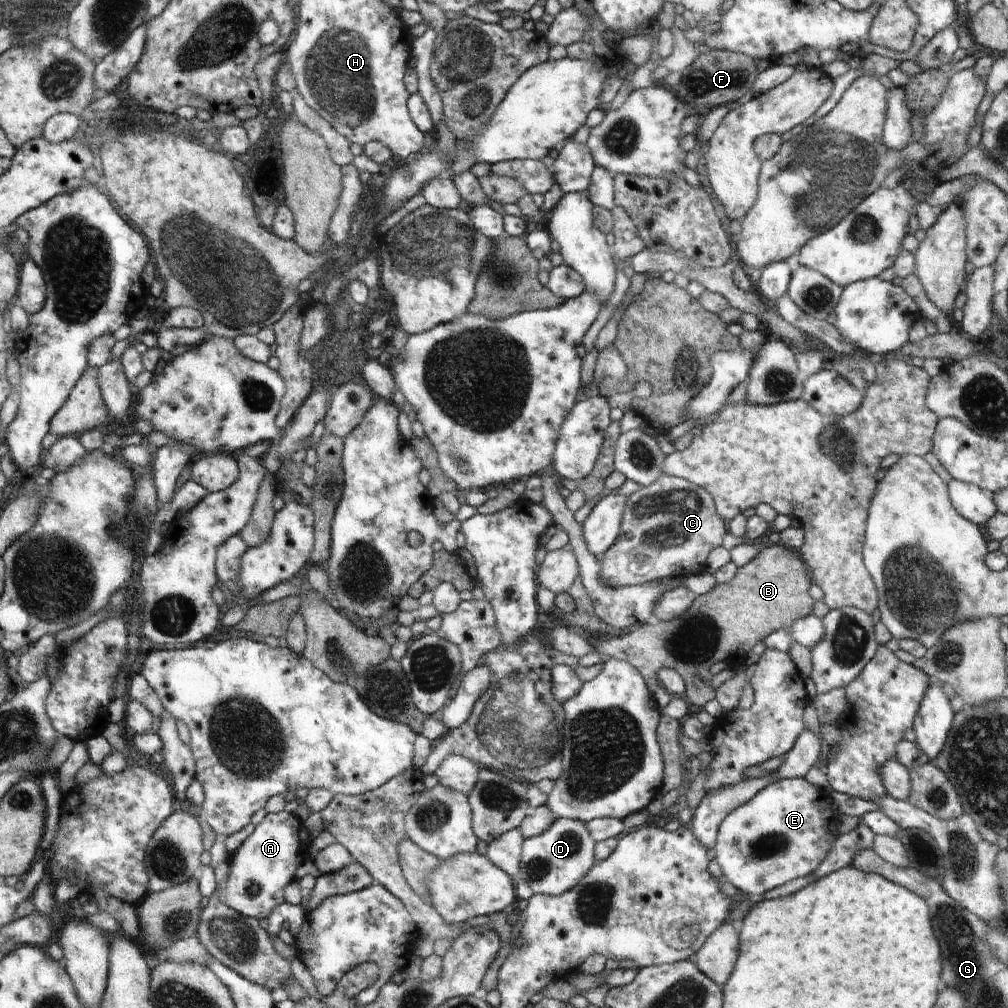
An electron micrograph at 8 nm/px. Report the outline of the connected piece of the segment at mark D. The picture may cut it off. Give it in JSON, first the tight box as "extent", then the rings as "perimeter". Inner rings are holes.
{"extent":[520,818,596,896],"perimeter":[[[574,818],[556,819],[546,832],[525,838],[522,842],[520,879],[530,886],[534,894],[560,896],[574,889],[596,864],[595,848],[596,840],[592,838],[586,823]]]}

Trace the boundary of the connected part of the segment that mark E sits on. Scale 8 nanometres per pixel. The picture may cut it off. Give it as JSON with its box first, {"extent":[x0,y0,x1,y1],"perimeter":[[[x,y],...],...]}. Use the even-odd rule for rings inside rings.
{"extent":[711,778,838,896],"perimeter":[[[792,778],[768,784],[746,804],[730,812],[720,824],[716,844],[711,852],[722,874],[732,882],[734,888],[750,896],[760,896],[777,886],[814,872],[828,856],[836,836],[838,812],[830,806],[830,790],[816,788],[805,778]]]}

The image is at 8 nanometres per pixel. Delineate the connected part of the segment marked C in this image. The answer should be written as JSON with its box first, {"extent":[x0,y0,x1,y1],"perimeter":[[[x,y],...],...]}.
{"extent":[600,474,726,586],"perimeter":[[[665,474],[658,482],[628,495],[620,536],[604,553],[600,572],[610,586],[640,586],[658,578],[698,574],[706,554],[722,544],[724,534],[726,522],[710,491],[688,479]]]}

